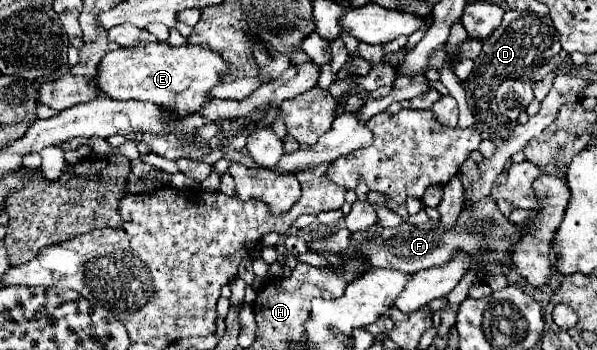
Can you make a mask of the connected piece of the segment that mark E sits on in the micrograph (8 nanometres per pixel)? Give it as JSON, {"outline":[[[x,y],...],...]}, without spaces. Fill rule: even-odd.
{"outline":[[[137,42],[133,48],[119,48],[115,52],[107,52],[97,66],[95,86],[103,96],[113,100],[143,100],[153,102],[157,106],[165,106],[165,110],[173,110],[173,114],[193,114],[197,112],[209,98],[209,90],[217,86],[221,76],[227,72],[227,62],[221,60],[219,54],[209,50],[207,46],[171,46],[167,42]]]}

